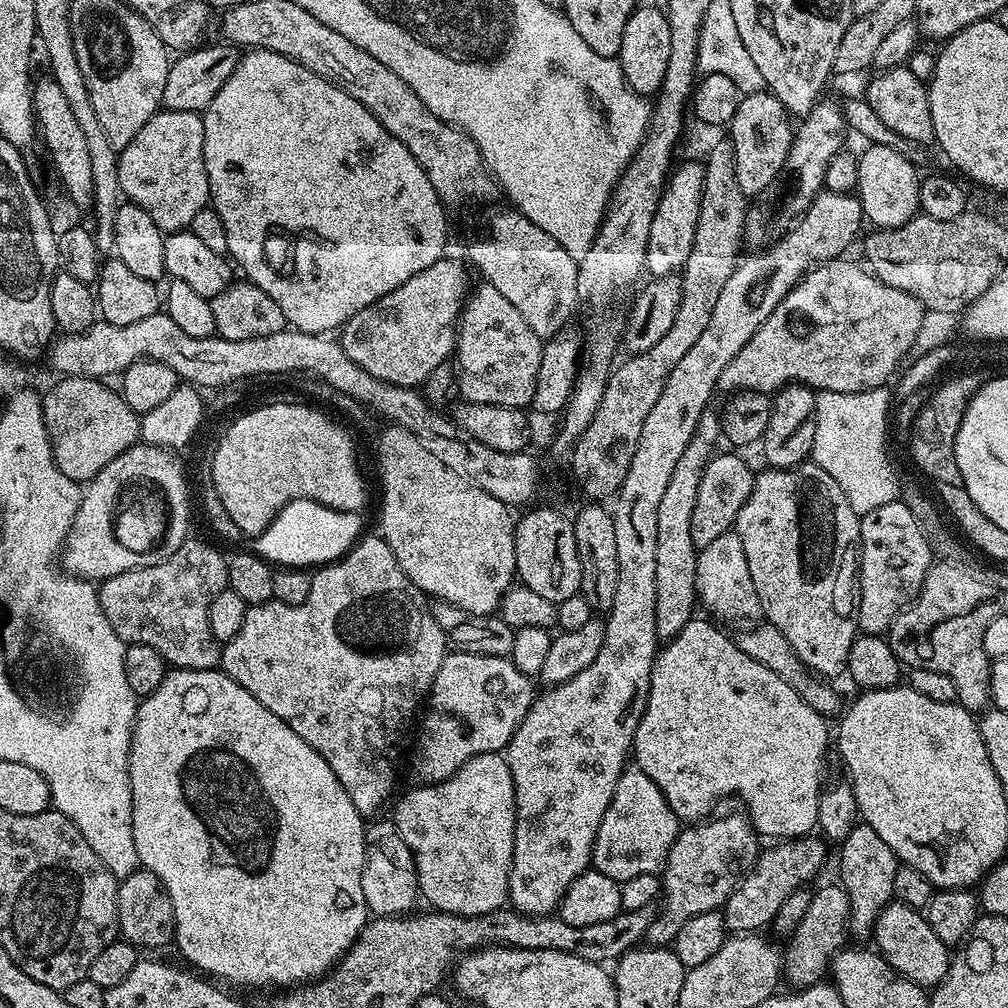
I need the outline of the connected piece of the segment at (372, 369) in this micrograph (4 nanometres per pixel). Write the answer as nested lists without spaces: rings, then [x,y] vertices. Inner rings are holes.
[[[445,258],[434,262],[434,266],[426,266],[426,270],[422,270],[422,274],[414,274],[414,278],[410,278],[410,282],[398,286],[398,290],[390,290],[390,294],[386,294],[386,298],[378,298],[378,302],[366,306],[366,310],[358,310],[358,314],[354,314],[354,318],[347,320],[343,328],[339,329],[338,332],[338,339],[342,350],[346,350],[348,357],[354,362],[358,362],[358,366],[362,366],[362,370],[366,370],[366,374],[374,374],[374,378],[382,378],[382,382],[390,382],[394,386],[406,386],[407,388],[419,389],[427,376],[433,373],[438,366],[442,366],[446,363],[449,357],[453,355],[456,347],[458,321],[469,286],[470,283],[468,284],[467,278],[464,277],[464,268],[456,260]]]

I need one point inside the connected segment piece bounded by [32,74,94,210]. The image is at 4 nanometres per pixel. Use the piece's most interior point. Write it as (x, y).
(66, 144)

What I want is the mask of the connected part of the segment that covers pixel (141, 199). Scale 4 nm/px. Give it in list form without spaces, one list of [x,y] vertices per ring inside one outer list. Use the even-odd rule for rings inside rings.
[[[161,110],[156,112],[134,134],[134,142],[130,146],[119,149],[118,155],[118,182],[120,191],[131,203],[137,204],[154,222],[160,231],[182,232],[193,227],[196,215],[203,208],[209,207],[208,175],[206,174],[206,162],[204,161],[204,118],[201,113],[187,112],[186,110]]]

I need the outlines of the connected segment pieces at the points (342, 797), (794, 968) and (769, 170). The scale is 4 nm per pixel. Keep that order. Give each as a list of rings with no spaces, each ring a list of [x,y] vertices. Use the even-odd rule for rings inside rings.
[[[177,668],[169,671],[154,694],[139,701],[136,722],[132,725],[128,769],[132,787],[134,850],[138,850],[141,865],[153,872],[170,894],[176,919],[174,944],[193,964],[193,969],[201,968],[196,970],[209,972],[204,973],[209,977],[217,976],[212,977],[217,981],[229,980],[232,984],[253,984],[256,988],[264,988],[267,984],[300,986],[323,977],[339,964],[370,919],[362,894],[366,820],[358,814],[358,810],[354,810],[350,794],[342,790],[342,782],[334,778],[334,770],[326,766],[326,758],[322,758],[314,746],[306,746],[306,742],[302,742],[302,738],[298,738],[298,734],[294,734],[294,730],[290,730],[278,714],[270,714],[270,710],[266,710],[266,706],[250,694],[250,690],[238,686],[238,682],[222,670]]]
[[[833,882],[825,888],[815,889],[812,892],[812,901],[806,909],[802,922],[790,934],[792,940],[788,944],[788,952],[783,953],[782,964],[786,969],[786,976],[793,980],[797,989],[811,988],[821,983],[829,975],[832,962],[837,952],[845,947],[844,927],[847,929],[852,914],[851,902],[843,886]]]
[[[767,90],[741,95],[738,110],[730,125],[730,139],[734,146],[734,170],[738,170],[738,186],[744,195],[759,197],[776,180],[780,171],[785,171],[788,153],[792,150],[794,124],[790,114],[778,102],[778,98]]]

